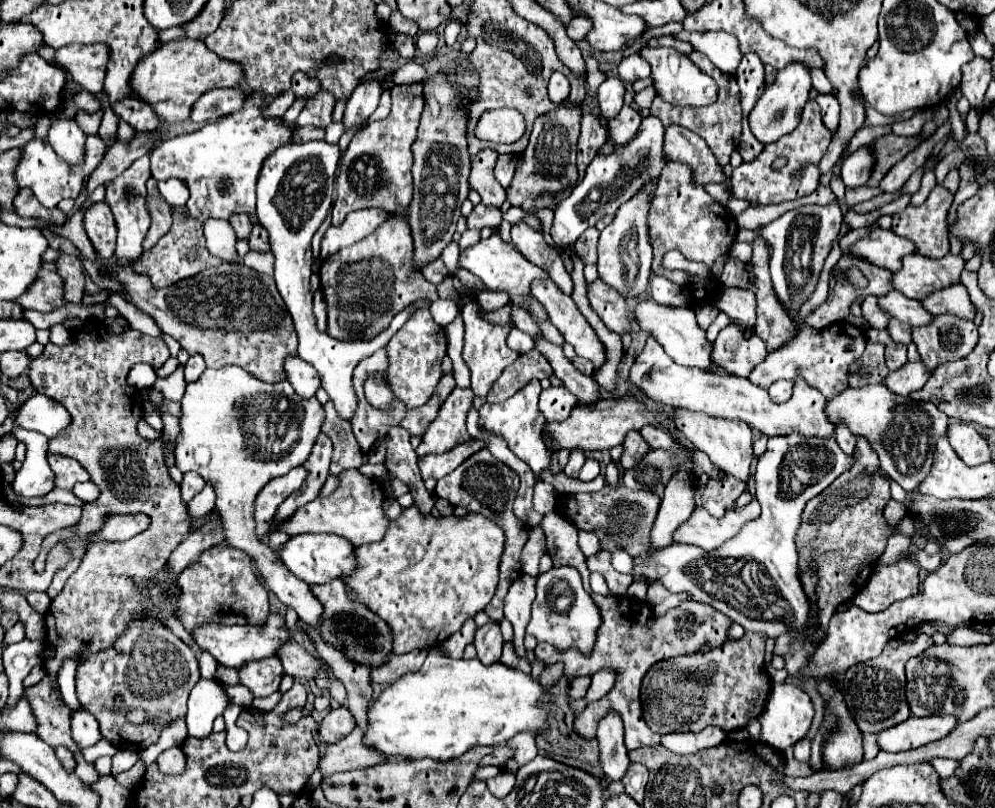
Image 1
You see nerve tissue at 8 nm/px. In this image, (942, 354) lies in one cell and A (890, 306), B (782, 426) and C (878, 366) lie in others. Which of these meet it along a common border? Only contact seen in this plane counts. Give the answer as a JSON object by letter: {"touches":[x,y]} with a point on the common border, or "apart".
{"A":{"touches":[924,324]},"B":"apart","C":"apart"}

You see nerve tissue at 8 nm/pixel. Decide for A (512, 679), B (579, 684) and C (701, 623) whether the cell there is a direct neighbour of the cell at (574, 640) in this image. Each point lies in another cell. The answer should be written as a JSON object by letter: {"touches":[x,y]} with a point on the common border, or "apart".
{"A":"apart","B":"apart","C":{"touches":[596,635]}}

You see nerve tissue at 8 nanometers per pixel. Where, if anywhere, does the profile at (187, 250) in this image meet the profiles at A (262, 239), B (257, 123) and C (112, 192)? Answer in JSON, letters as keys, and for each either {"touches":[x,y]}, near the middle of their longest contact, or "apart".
{"A":"apart","B":{"touches":[189,217]},"C":{"touches":[139,258]}}

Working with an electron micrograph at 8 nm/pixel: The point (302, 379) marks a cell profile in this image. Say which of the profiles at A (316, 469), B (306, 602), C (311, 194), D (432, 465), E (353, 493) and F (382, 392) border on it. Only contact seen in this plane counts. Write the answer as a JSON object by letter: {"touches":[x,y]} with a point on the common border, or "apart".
{"A":"apart","B":{"touches":[296,391]},"C":{"touches":[313,367]},"D":"apart","E":"apart","F":"apart"}

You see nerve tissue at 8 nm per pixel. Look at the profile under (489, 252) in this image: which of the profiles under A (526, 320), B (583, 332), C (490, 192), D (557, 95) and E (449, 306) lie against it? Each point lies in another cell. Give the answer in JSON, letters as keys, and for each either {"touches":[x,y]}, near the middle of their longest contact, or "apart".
{"A":{"touches":[522,307]},"B":{"touches":[535,298]},"C":"apart","D":"apart","E":"apart"}

